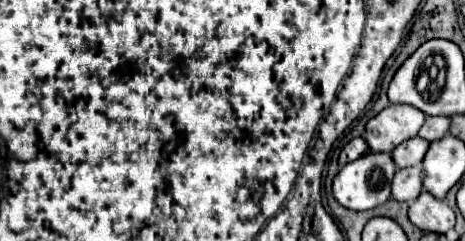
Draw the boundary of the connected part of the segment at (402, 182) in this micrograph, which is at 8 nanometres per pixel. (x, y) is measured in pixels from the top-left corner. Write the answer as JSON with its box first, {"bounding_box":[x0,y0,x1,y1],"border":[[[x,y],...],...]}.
{"bounding_box":[392,167,422,201],"border":[[[406,167],[396,169],[392,181],[392,199],[396,201],[412,201],[422,193],[422,171],[420,167]]]}

